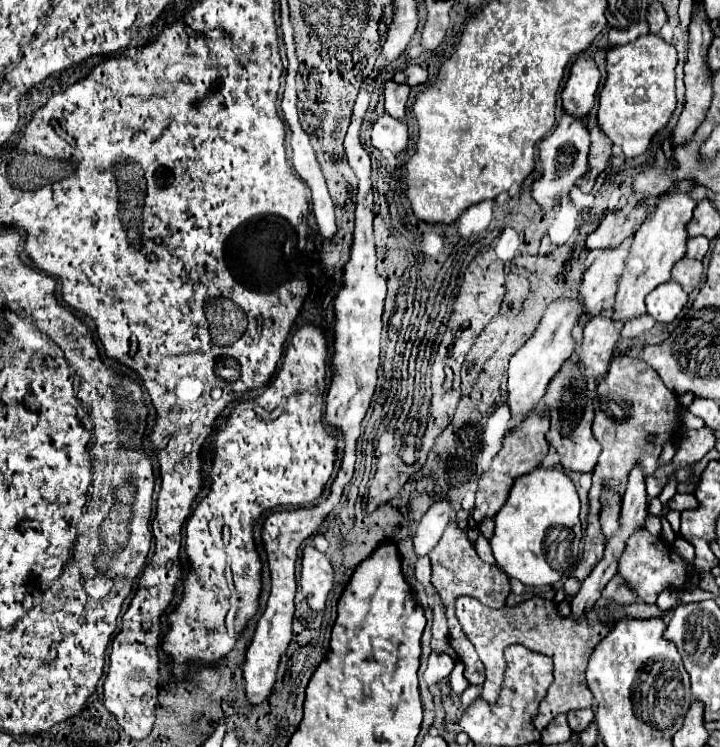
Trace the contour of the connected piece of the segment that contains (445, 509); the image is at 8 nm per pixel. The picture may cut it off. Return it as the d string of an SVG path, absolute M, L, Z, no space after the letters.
M447 497L435 501L429 507L429 511L419 521L417 533L413 537L413 547L419 557L427 555L439 543L441 535L445 533L445 527L449 527L449 523L453 521L453 513L453 503Z

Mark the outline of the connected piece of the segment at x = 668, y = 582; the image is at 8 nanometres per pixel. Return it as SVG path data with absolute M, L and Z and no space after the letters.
M639 527L627 541L625 551L619 557L617 575L623 577L625 585L637 595L641 603L653 605L661 591L681 591L689 581L689 565L683 561L683 557L675 551L671 543L667 543L661 537L651 535L645 527Z

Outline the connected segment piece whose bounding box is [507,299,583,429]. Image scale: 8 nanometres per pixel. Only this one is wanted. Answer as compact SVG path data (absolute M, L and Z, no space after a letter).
M559 299L553 301L543 319L541 325L537 327L537 331L533 333L533 337L511 357L509 361L509 411L511 411L511 429L519 427L525 417L529 417L529 413L539 405L541 397L545 395L547 383L553 379L553 375L561 369L563 361L575 351L577 341L575 341L575 329L577 329L577 321L583 307L577 303L577 299Z

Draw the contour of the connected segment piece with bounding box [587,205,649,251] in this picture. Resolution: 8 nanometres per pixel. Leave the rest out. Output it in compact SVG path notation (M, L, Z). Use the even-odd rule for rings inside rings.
M637 205L631 213L607 213L601 225L587 237L587 251L601 247L619 247L625 237L631 237L635 229L647 219L649 207Z

